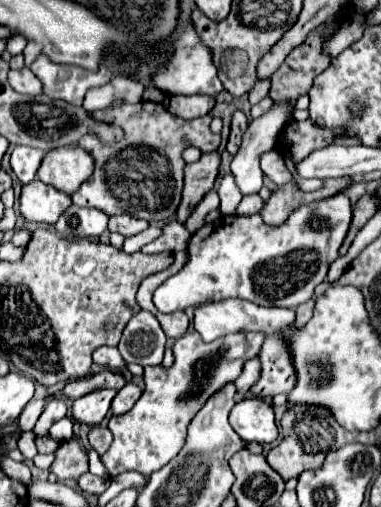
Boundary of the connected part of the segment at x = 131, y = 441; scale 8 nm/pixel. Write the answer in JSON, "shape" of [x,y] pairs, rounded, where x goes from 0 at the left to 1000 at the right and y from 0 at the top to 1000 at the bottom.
{"shape":[[[493,655],[462,671],[451,686],[457,718],[446,726],[378,726],[383,765],[367,789],[341,813],[320,821],[294,821],[283,832],[283,844],[299,856],[299,872],[262,899],[262,907],[278,919],[289,943],[341,927],[394,939],[399,931],[441,915],[441,907],[451,907],[472,892],[488,860],[488,840],[504,828],[504,821],[572,765],[583,765],[598,753],[614,753],[630,742],[640,714],[682,694],[688,675],[693,659],[630,655],[541,679],[525,671],[520,655]]]}

